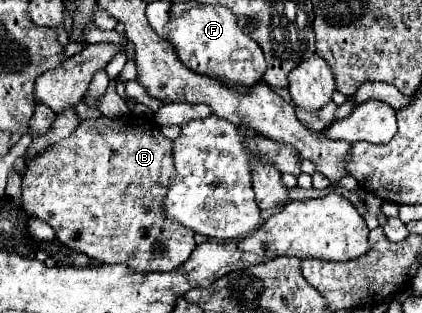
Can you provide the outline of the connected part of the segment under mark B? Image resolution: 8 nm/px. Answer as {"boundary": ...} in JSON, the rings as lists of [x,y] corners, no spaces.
{"boundary":[[[135,115],[81,121],[67,139],[51,145],[49,151],[39,155],[39,159],[27,167],[21,195],[23,209],[49,223],[61,243],[95,257],[99,263],[123,263],[135,273],[173,271],[183,265],[195,249],[195,233],[187,227],[177,227],[177,223],[169,223],[157,207],[157,199],[165,195],[169,175],[173,175],[173,157],[171,141],[159,131],[157,125],[149,123],[153,123],[151,117]]]}

